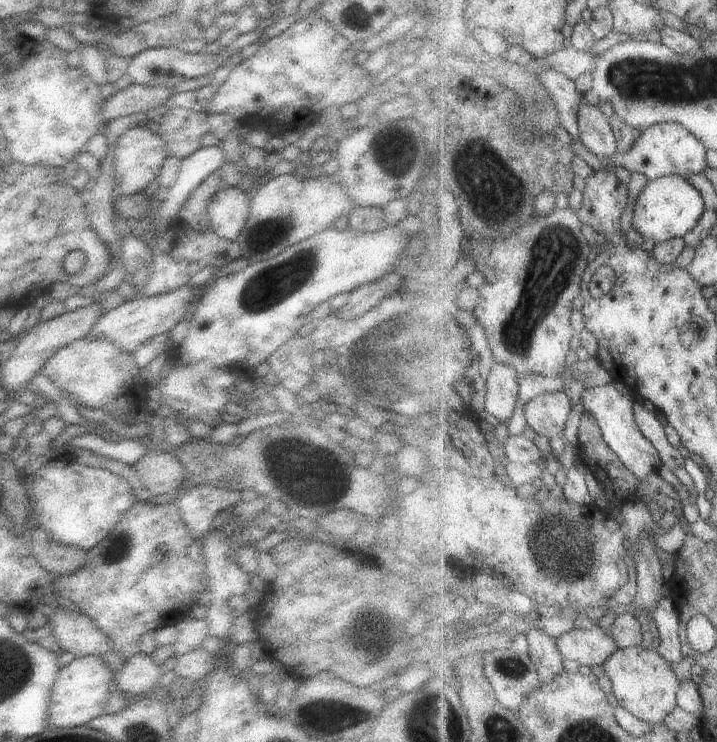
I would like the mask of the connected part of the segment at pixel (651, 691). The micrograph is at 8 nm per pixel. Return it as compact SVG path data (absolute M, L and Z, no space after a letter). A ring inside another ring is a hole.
M642 646L617 650L603 665L605 675L612 683L612 693L618 705L634 717L653 724L664 723L665 718L678 708L681 683L670 662L655 650Z

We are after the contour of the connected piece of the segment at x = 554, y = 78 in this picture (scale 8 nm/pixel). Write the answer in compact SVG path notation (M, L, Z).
M554 69L543 70L538 74L538 78L555 100L562 127L571 134L574 141L579 141L578 111L583 103L583 94L575 90L573 80Z

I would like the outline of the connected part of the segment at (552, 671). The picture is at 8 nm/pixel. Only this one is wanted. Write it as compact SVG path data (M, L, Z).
M531 628L527 630L527 638L529 638L529 654L535 662L542 682L550 681L564 672L564 659L553 636L549 636L539 628Z

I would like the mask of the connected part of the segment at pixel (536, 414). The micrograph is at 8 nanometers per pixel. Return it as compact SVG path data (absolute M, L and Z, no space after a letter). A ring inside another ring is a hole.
M562 390L533 398L524 407L524 416L536 435L549 440L563 435L573 410L571 398Z

